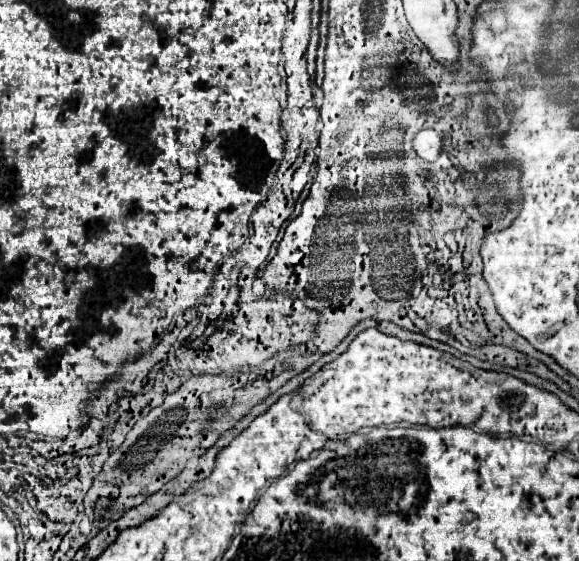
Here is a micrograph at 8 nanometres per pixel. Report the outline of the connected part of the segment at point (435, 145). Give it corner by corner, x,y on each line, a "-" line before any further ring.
421,130
413,136
413,148
417,156
427,162
433,162
437,158
441,146
443,146
443,140
435,130

